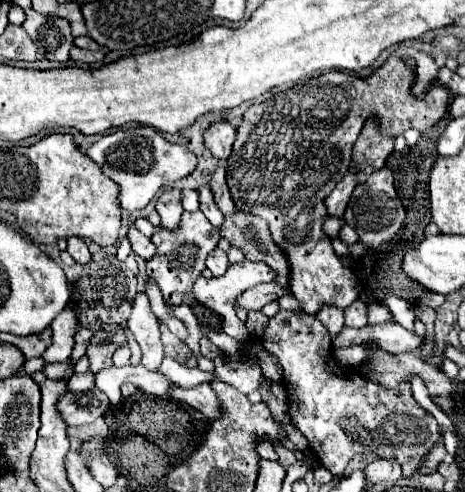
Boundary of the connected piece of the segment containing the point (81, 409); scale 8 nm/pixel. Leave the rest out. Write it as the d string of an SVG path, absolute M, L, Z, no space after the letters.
M92 388L88 392L66 392L60 396L56 408L66 420L66 426L82 426L100 418L110 406L104 392Z

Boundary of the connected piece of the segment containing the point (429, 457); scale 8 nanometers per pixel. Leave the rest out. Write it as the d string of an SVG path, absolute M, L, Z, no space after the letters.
M440 438L440 440L434 444L434 448L426 454L426 466L422 466L418 472L422 472L422 474L436 472L436 470L438 470L438 466L442 464L444 456L446 456L446 448L444 448L444 440Z

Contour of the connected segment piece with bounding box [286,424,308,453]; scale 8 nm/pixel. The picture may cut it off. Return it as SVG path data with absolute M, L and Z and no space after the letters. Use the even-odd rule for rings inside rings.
M292 424L286 426L286 432L288 432L290 440L292 440L293 444L300 452L304 453L308 450L308 441L299 430L296 430L296 428L292 426Z

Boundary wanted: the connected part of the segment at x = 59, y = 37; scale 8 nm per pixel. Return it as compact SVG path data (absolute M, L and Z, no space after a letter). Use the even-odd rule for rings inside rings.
M26 8L24 14L26 20L22 26L32 38L32 42L38 44L38 50L44 54L44 58L66 62L68 50L74 44L70 22L66 22L66 18L50 20L54 16L38 14L34 8Z

